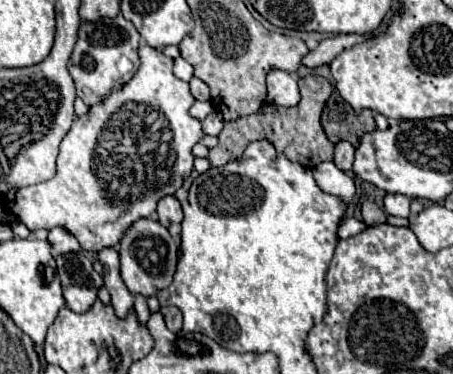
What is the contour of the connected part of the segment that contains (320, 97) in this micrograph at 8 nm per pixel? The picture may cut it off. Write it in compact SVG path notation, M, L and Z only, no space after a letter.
M307 75L307 77L299 79L299 89L301 89L301 101L295 107L275 107L275 105L265 103L259 113L225 123L223 131L219 133L219 145L209 149L207 159L211 161L211 165L221 167L221 165L227 165L229 161L239 159L243 155L245 147L251 141L259 141L259 139L271 141L271 145L279 153L283 153L287 159L291 159L307 169L317 167L321 161L333 159L335 145L325 137L325 131L321 127L321 111L333 93L333 87L325 77Z

